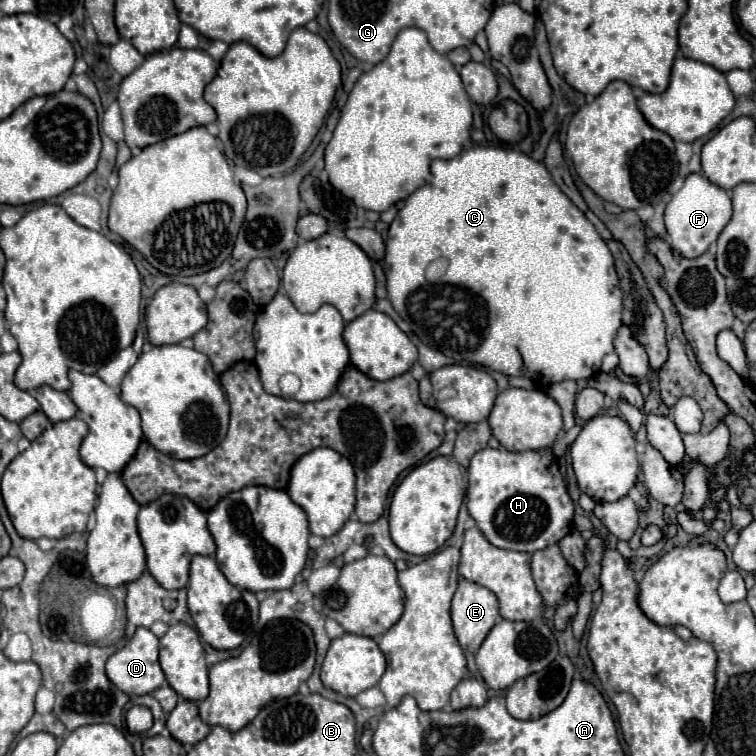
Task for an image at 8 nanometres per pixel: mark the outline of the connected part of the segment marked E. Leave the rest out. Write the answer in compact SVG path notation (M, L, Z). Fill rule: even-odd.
M460 578L458 590L452 598L452 622L460 646L466 652L476 652L496 620L496 596L488 588Z

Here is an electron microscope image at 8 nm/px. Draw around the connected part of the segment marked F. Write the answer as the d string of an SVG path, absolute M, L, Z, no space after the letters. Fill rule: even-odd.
M690 174L684 186L672 196L666 206L666 232L670 238L670 246L680 252L684 258L702 256L712 242L716 242L718 234L724 230L732 216L732 202L724 188L712 184L702 174Z

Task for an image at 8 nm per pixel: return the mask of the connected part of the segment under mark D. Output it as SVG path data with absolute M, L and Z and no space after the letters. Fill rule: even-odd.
M138 628L132 640L108 658L106 676L108 680L112 680L112 684L116 684L116 688L126 692L128 696L152 694L166 682L166 676L158 664L158 638L148 628Z

